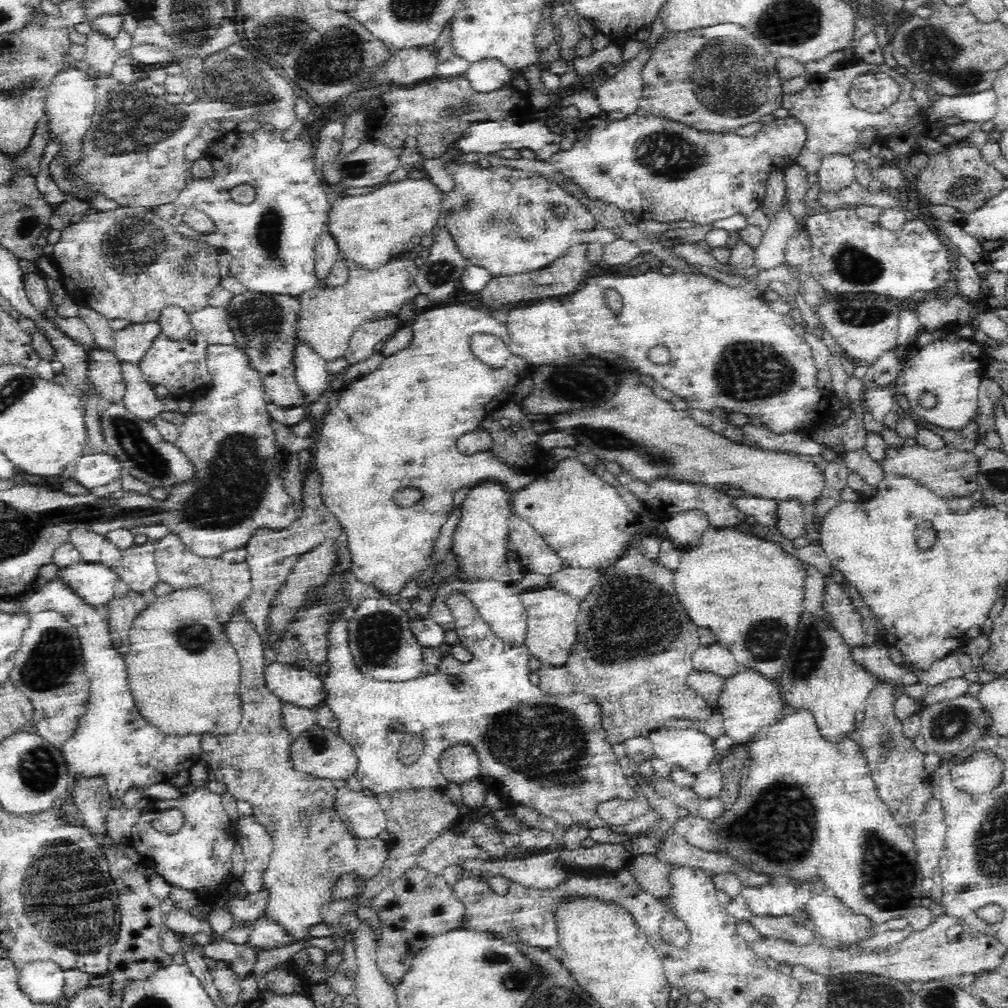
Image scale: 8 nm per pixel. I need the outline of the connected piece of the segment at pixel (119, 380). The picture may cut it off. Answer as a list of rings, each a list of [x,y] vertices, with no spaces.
[[[98,345],[86,351],[87,369],[85,374],[92,390],[108,402],[123,402],[125,391],[122,363],[117,361],[115,352]]]

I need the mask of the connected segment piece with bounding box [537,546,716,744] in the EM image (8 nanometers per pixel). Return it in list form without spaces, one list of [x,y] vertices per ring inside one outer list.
[[[634,546],[629,548],[602,571],[594,589],[579,601],[578,636],[568,662],[561,667],[542,663],[537,671],[538,686],[545,694],[565,698],[581,695],[595,702],[599,708],[599,726],[611,744],[638,736],[644,728],[650,731],[662,728],[668,720],[702,722],[716,714],[702,696],[686,687],[685,678],[693,669],[692,653],[700,646],[699,633],[678,604],[672,587],[674,573],[656,559],[645,558]]]

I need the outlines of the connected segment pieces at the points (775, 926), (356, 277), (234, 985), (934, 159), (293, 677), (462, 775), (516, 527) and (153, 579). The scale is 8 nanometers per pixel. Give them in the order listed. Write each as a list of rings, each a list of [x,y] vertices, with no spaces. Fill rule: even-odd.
[[[750,913],[747,921],[750,922],[752,928],[764,936],[775,936],[788,939],[796,939],[798,941],[804,941],[810,937],[814,937],[813,934],[804,930],[803,928],[794,927],[791,921],[786,915],[772,916],[772,915],[760,915]]]
[[[414,259],[390,260],[374,271],[362,270],[347,263],[349,278],[340,287],[312,287],[301,292],[302,314],[298,324],[297,339],[311,348],[326,363],[341,360],[354,328],[366,319],[396,315],[406,304],[420,294],[415,274],[420,261]]]
[[[205,957],[205,961],[224,1004],[230,1006],[239,1001],[240,992],[242,992],[240,984],[242,984],[243,977],[236,974],[227,962],[208,957]]]
[[[965,140],[946,144],[938,152],[928,155],[928,162],[917,176],[913,188],[933,205],[952,206],[962,214],[970,215],[979,210],[990,197],[1002,192],[1004,182],[1006,176],[993,163],[986,161],[983,148]]]
[[[274,662],[267,666],[267,688],[283,703],[304,710],[320,708],[328,702],[329,688],[318,673],[288,664]]]
[[[452,743],[439,756],[439,767],[447,780],[461,782],[481,774],[481,758],[472,743]]]
[[[510,515],[508,519],[509,547],[520,555],[518,561],[528,571],[544,574],[554,574],[563,568],[558,554],[550,549],[546,541],[534,530],[534,527],[518,515]]]
[[[152,542],[133,543],[120,550],[118,575],[132,590],[148,591],[158,584],[158,574]]]

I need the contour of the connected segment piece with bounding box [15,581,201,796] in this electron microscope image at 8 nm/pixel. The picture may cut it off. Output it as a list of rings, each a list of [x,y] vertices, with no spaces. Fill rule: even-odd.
[[[58,581],[50,582],[28,600],[17,600],[15,607],[28,620],[43,611],[62,614],[81,642],[91,688],[88,710],[79,721],[76,734],[62,746],[70,776],[100,771],[108,779],[111,796],[121,796],[130,785],[146,788],[154,783],[166,782],[180,770],[188,770],[201,758],[200,733],[167,733],[140,713],[131,694],[124,655],[114,645],[104,611],[76,599]]]

